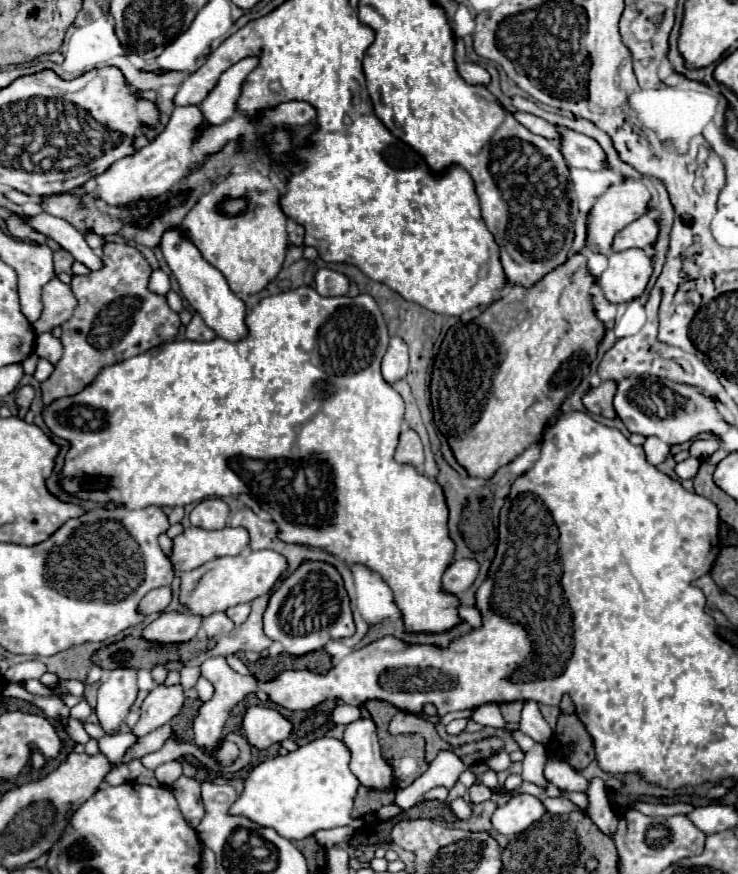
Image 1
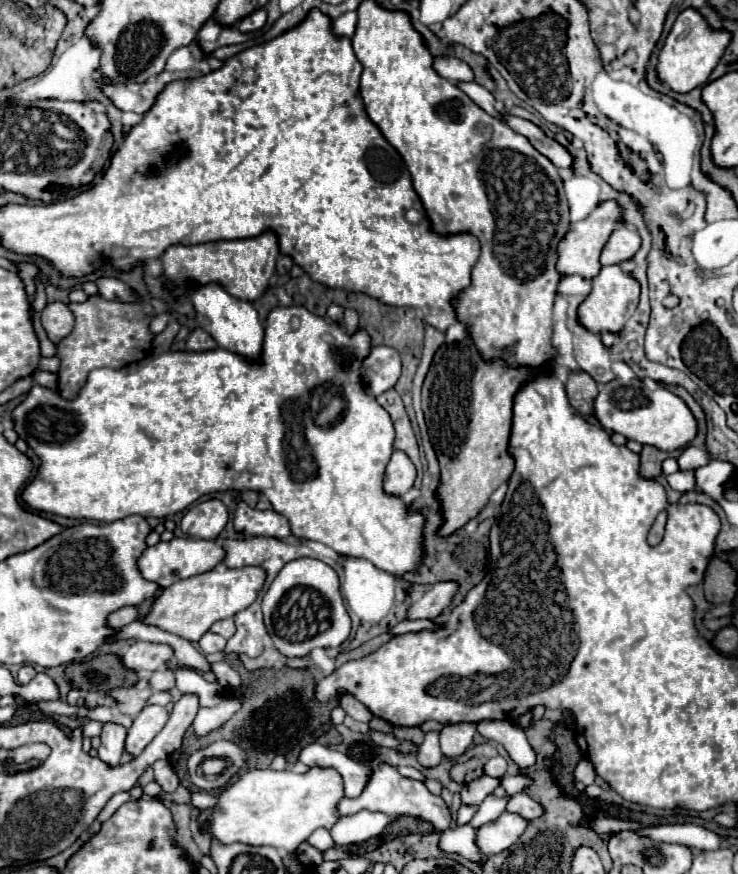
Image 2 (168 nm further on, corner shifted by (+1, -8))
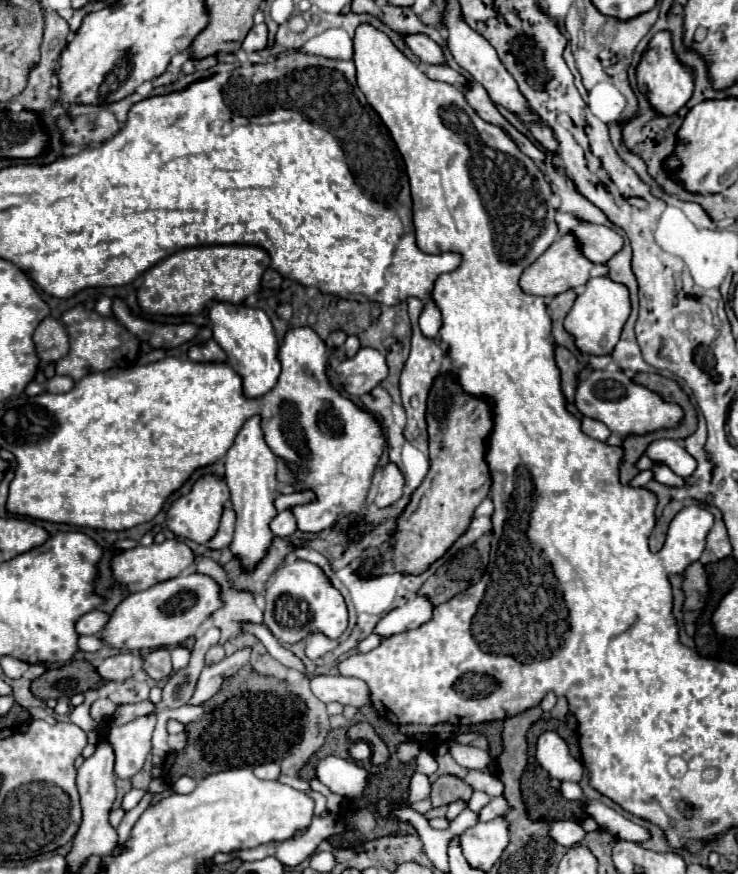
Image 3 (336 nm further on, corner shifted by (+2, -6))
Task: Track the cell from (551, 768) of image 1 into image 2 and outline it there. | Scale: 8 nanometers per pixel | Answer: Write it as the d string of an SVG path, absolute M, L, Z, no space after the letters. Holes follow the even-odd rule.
M523 774L505 776L505 778L501 780L501 786L507 790L509 796L513 796L513 794L519 794L519 792L523 792L525 788L529 788L529 786L531 786L531 780L527 780L527 776L523 776Z

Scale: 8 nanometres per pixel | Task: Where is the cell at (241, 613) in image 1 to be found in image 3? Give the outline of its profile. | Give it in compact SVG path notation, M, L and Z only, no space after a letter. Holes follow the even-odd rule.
M214 626L204 636L196 638L196 642L192 646L192 658L190 658L188 666L178 670L178 672L174 672L166 680L166 684L162 688L162 700L154 704L154 712L152 714L190 704L190 698L194 694L194 686L196 686L198 676L200 676L200 672L204 668L206 650L210 650L210 646L218 644L218 638L220 638L220 630L214 628Z

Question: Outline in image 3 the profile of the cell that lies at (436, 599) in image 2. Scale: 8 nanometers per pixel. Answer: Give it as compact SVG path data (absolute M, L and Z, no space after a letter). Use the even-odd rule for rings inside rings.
M417 595L408 600L404 606L394 608L386 616L382 616L374 626L374 634L378 634L382 640L388 640L394 634L422 626L430 618L432 618L432 604L426 598Z

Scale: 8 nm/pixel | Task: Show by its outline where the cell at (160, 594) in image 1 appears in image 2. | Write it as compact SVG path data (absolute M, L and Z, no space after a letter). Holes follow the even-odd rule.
M125 606L125 608L119 608L117 612L113 612L109 616L109 626L113 628L123 628L127 624L131 624L133 620L139 618L139 610L135 606Z

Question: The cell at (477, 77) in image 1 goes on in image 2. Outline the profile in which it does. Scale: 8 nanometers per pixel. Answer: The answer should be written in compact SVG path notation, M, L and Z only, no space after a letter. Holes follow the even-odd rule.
M455 56L435 58L433 68L437 70L437 74L441 74L445 80L451 80L453 84L473 82L473 70L469 68L469 64L465 64L463 60L459 60Z

